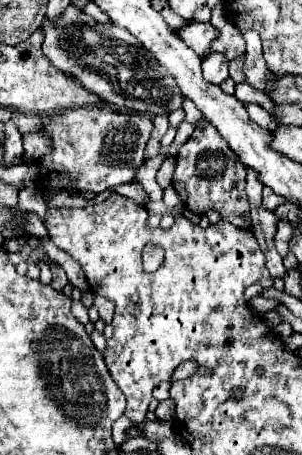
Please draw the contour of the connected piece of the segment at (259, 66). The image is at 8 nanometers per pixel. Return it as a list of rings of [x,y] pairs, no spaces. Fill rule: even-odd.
[[[248,29],[244,33],[246,39],[246,53],[244,53],[244,75],[246,81],[256,87],[256,89],[264,89],[262,83],[266,83],[268,79],[268,67],[266,61],[262,57],[262,47],[260,47],[260,35],[252,29]]]

